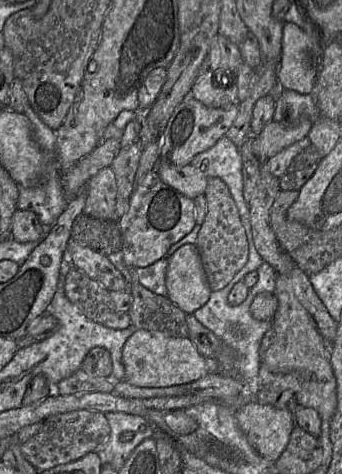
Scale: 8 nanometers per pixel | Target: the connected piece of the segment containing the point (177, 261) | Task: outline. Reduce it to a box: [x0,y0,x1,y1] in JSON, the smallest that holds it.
[167,244,212,314]

